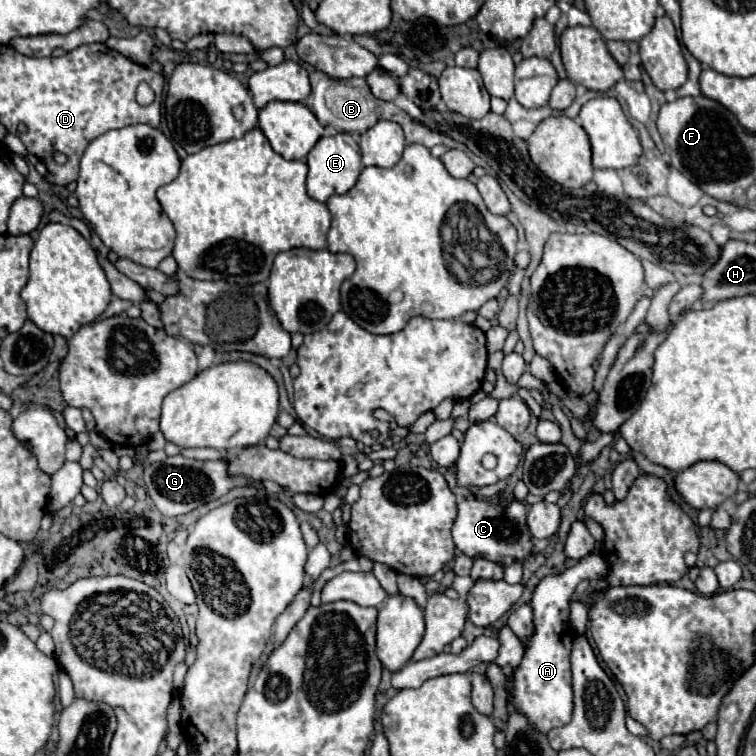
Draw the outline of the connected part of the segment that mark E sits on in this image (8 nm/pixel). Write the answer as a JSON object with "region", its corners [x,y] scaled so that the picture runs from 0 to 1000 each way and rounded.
{"region":[[[458,175],[437,183],[423,183],[418,193],[407,201],[405,217],[407,217],[407,257],[421,267],[431,267],[442,257],[458,257],[471,243],[479,228],[476,196],[471,185]]]}

